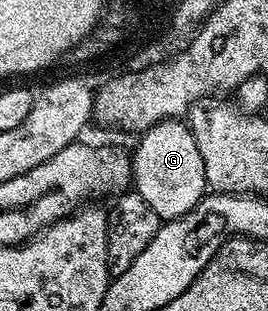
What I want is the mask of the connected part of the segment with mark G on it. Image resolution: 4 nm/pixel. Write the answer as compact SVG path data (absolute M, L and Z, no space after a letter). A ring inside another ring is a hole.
M170 118L167 122L156 124L152 128L141 131L138 147L132 150L132 186L137 194L148 200L152 212L160 220L179 218L190 214L192 208L201 198L206 197L208 187L204 176L204 160L200 156L200 148L196 148L196 140L192 136L189 125L177 118Z

